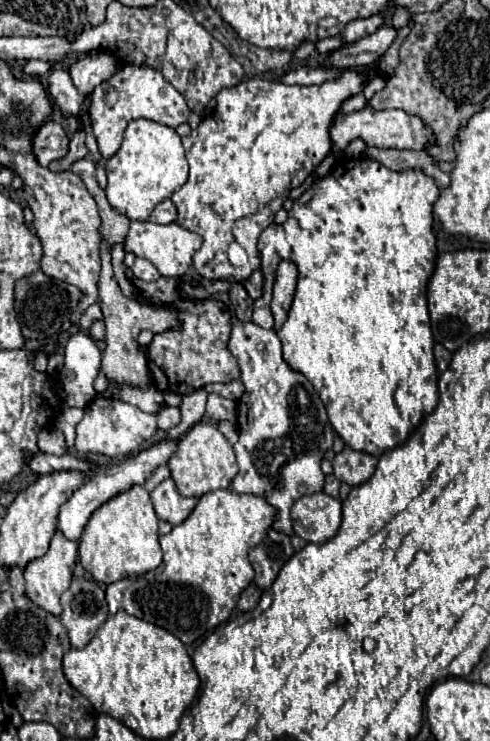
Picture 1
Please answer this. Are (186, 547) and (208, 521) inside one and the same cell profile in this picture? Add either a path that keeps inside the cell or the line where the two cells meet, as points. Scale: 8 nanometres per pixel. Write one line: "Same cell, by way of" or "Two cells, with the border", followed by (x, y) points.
Same cell, by way of (188, 538), (197, 530), (203, 526)

